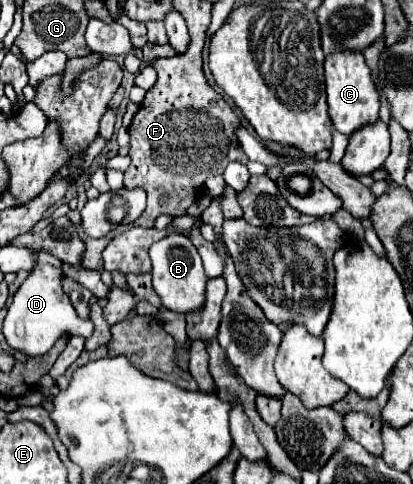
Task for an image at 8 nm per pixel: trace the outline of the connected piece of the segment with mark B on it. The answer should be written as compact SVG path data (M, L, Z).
M170 234L158 240L150 248L150 260L152 260L152 286L154 286L154 292L160 296L160 302L164 308L180 314L198 312L204 308L208 278L204 274L202 260L198 256L196 246L186 236Z

